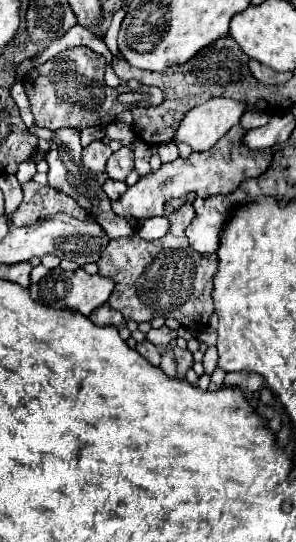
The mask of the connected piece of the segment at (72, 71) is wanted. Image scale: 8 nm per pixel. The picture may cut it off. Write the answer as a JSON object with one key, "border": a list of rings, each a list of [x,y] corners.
{"border":[[[87,46],[69,48],[49,58],[37,70],[29,72],[23,78],[23,86],[27,90],[27,98],[33,108],[35,124],[49,130],[57,128],[83,130],[89,127],[109,126],[111,122],[115,122],[117,114],[129,110],[131,106],[125,106],[117,100],[119,92],[125,90],[109,88],[103,80],[103,72],[105,72],[105,58],[101,54],[95,54]]]}

